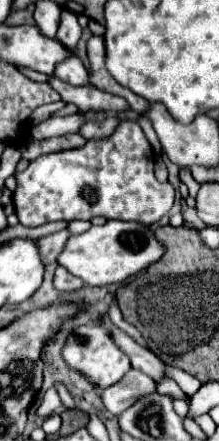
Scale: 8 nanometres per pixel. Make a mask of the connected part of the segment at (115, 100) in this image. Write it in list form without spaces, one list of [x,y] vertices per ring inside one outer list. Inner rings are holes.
[[[51,77],[49,85],[61,95],[65,103],[73,103],[79,111],[111,111],[111,113],[129,111],[129,103],[123,97],[99,91],[93,85],[73,87],[57,77]]]

